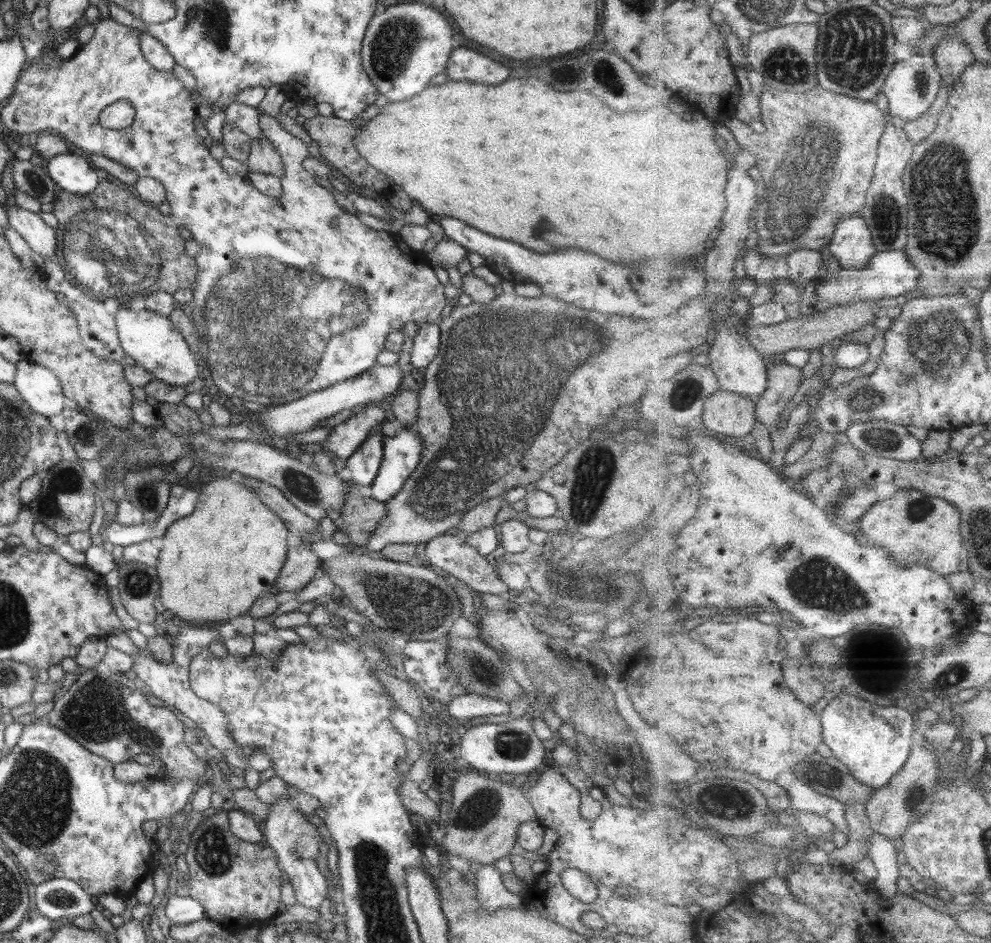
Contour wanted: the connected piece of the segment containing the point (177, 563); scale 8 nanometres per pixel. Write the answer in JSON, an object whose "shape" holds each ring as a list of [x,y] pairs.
{"shape":[[[227,476],[217,481],[203,484],[193,512],[172,522],[157,543],[159,549],[154,567],[156,568],[156,575],[159,583],[159,602],[163,605],[163,608],[165,608],[165,615],[169,615],[175,621],[182,624],[193,625],[193,627],[203,624],[209,627],[217,627],[223,622],[228,622],[232,618],[235,619],[235,617],[244,616],[255,601],[271,590],[279,574],[282,562],[284,561],[286,550],[288,549],[288,546],[285,545],[285,534],[287,534],[287,531],[283,521],[276,514],[273,514],[264,504],[261,504],[261,501],[250,491],[250,488],[248,488],[246,484],[231,481]]]}

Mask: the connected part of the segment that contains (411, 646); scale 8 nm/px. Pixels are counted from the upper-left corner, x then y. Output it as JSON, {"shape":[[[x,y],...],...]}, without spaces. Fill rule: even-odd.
{"shape":[[[445,639],[442,641],[407,640],[403,648],[405,657],[402,664],[406,679],[415,682],[415,687],[424,698],[433,698],[435,702],[440,704],[447,704],[451,702],[454,696],[466,694],[464,686],[458,681],[457,676],[453,674],[453,670],[445,664],[446,646],[448,646],[448,640]]]}

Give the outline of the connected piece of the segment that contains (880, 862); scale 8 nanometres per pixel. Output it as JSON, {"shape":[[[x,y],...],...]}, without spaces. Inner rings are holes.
{"shape":[[[874,832],[868,840],[868,849],[872,862],[877,869],[877,876],[872,884],[879,894],[893,898],[899,892],[899,863],[902,860],[893,840]]]}

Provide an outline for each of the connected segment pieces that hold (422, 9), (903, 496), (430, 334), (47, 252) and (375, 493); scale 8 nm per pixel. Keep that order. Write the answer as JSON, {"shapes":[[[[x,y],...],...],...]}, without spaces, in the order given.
{"shapes":[[[[395,4],[375,13],[360,46],[363,70],[386,102],[399,102],[419,94],[429,80],[443,73],[451,54],[453,30],[445,16],[423,4]]],[[[899,489],[894,497],[882,497],[868,509],[858,527],[868,543],[884,546],[901,566],[924,564],[948,576],[959,571],[966,556],[961,523],[961,511],[952,502],[920,490]]],[[[438,322],[420,325],[412,340],[409,353],[410,369],[425,368],[435,358],[438,351],[440,343]]],[[[11,201],[5,205],[9,226],[25,240],[29,250],[43,258],[54,258],[57,255],[54,230],[41,220],[38,213],[15,206]]],[[[401,427],[393,437],[382,435],[384,451],[377,474],[370,484],[373,500],[385,503],[401,490],[401,485],[421,458],[421,443],[413,428]]]]}

